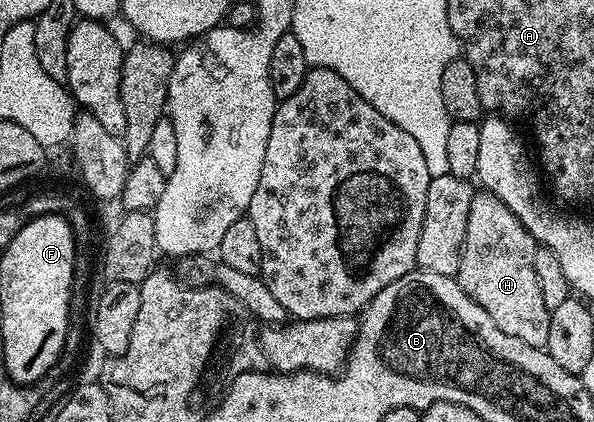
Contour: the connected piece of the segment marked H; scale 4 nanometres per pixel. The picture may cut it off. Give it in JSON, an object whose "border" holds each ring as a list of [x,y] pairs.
{"border":[[[478,191],[471,202],[471,214],[467,216],[467,238],[463,242],[455,279],[476,304],[491,314],[491,322],[495,322],[503,334],[511,334],[511,338],[519,338],[519,342],[527,342],[527,346],[545,348],[551,334],[551,309],[547,302],[543,302],[543,290],[539,290],[539,278],[535,278],[535,250],[538,246],[523,222],[519,222],[517,215],[494,192]]]}

